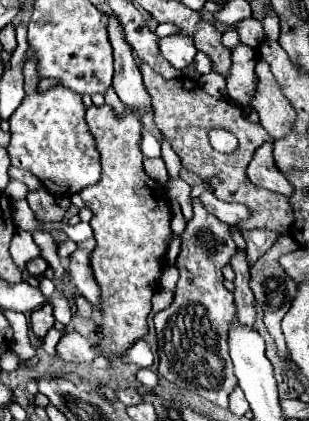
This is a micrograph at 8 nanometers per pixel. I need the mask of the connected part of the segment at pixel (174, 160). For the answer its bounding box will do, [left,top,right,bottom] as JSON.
[162,138,180,178]

